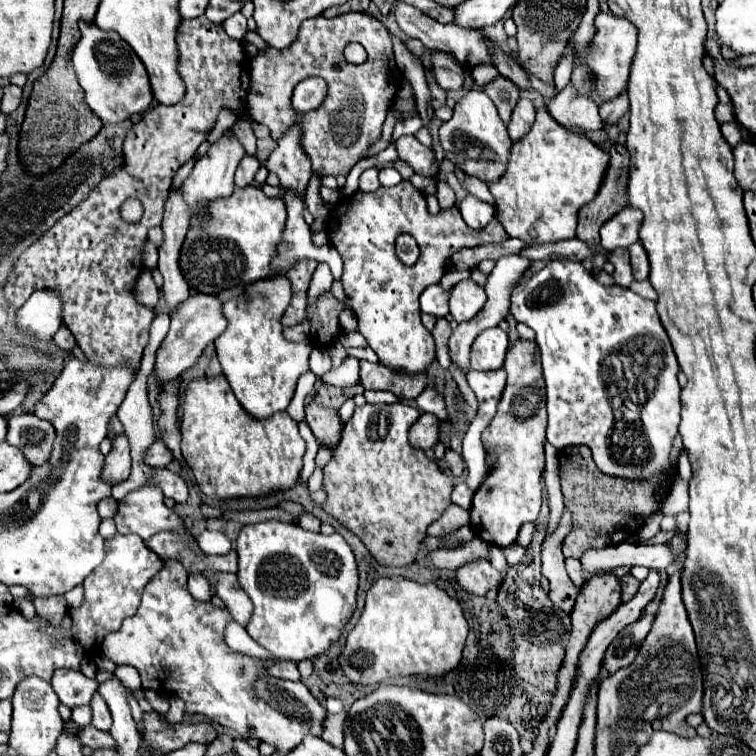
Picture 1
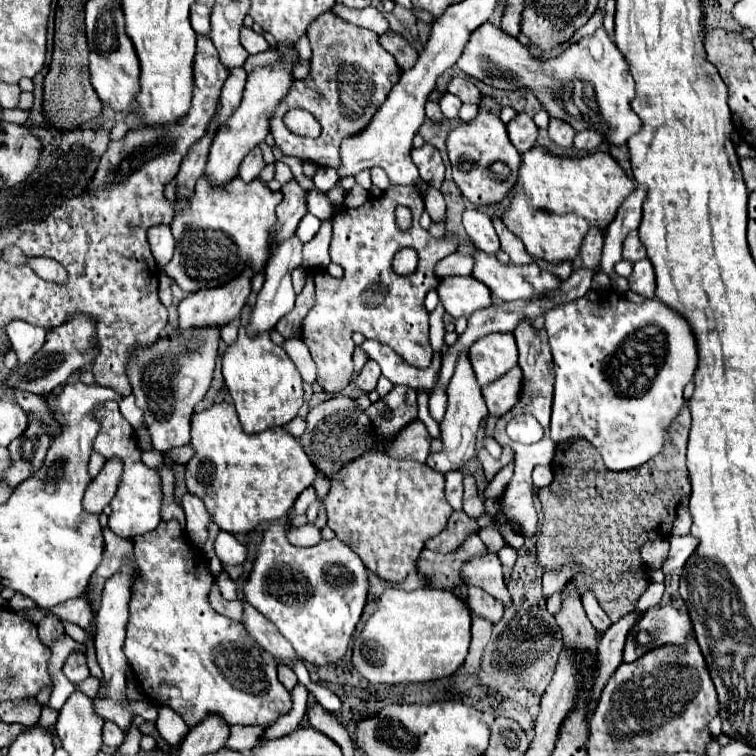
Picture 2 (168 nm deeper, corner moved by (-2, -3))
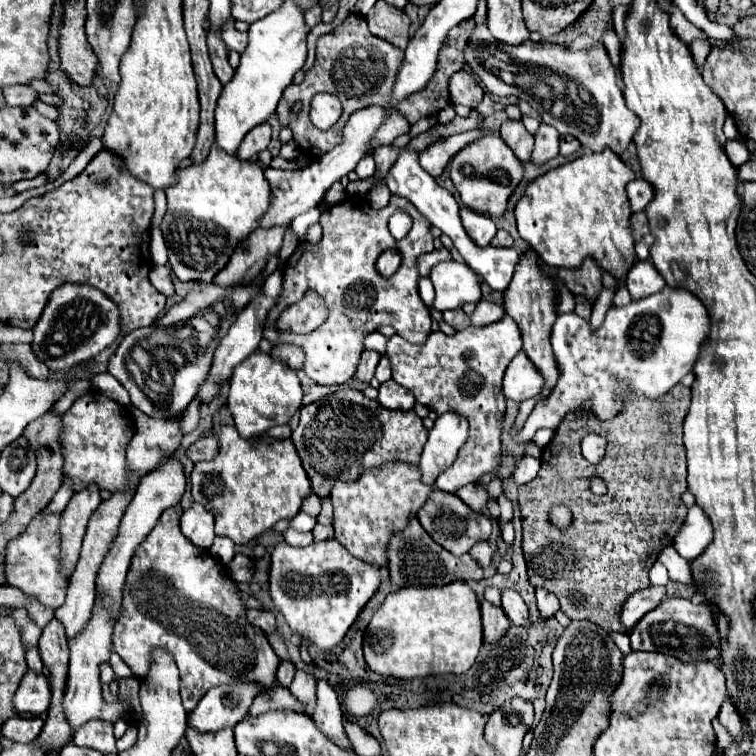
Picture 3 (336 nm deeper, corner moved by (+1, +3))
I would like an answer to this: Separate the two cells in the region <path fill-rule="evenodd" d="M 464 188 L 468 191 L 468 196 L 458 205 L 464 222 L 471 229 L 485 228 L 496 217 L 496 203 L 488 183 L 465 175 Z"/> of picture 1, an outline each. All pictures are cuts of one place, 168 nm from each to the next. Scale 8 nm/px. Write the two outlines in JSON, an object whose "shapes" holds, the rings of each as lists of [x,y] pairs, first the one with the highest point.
{"shapes":[[[[465,175],[464,188],[468,191],[468,195],[473,195],[475,198],[496,207],[495,200],[491,195],[491,191],[489,191],[488,183],[482,182],[482,180],[475,177]]],[[[468,195],[459,203],[458,209],[467,226],[471,229],[485,228],[493,217],[496,209],[491,204],[483,202],[473,195]]]]}

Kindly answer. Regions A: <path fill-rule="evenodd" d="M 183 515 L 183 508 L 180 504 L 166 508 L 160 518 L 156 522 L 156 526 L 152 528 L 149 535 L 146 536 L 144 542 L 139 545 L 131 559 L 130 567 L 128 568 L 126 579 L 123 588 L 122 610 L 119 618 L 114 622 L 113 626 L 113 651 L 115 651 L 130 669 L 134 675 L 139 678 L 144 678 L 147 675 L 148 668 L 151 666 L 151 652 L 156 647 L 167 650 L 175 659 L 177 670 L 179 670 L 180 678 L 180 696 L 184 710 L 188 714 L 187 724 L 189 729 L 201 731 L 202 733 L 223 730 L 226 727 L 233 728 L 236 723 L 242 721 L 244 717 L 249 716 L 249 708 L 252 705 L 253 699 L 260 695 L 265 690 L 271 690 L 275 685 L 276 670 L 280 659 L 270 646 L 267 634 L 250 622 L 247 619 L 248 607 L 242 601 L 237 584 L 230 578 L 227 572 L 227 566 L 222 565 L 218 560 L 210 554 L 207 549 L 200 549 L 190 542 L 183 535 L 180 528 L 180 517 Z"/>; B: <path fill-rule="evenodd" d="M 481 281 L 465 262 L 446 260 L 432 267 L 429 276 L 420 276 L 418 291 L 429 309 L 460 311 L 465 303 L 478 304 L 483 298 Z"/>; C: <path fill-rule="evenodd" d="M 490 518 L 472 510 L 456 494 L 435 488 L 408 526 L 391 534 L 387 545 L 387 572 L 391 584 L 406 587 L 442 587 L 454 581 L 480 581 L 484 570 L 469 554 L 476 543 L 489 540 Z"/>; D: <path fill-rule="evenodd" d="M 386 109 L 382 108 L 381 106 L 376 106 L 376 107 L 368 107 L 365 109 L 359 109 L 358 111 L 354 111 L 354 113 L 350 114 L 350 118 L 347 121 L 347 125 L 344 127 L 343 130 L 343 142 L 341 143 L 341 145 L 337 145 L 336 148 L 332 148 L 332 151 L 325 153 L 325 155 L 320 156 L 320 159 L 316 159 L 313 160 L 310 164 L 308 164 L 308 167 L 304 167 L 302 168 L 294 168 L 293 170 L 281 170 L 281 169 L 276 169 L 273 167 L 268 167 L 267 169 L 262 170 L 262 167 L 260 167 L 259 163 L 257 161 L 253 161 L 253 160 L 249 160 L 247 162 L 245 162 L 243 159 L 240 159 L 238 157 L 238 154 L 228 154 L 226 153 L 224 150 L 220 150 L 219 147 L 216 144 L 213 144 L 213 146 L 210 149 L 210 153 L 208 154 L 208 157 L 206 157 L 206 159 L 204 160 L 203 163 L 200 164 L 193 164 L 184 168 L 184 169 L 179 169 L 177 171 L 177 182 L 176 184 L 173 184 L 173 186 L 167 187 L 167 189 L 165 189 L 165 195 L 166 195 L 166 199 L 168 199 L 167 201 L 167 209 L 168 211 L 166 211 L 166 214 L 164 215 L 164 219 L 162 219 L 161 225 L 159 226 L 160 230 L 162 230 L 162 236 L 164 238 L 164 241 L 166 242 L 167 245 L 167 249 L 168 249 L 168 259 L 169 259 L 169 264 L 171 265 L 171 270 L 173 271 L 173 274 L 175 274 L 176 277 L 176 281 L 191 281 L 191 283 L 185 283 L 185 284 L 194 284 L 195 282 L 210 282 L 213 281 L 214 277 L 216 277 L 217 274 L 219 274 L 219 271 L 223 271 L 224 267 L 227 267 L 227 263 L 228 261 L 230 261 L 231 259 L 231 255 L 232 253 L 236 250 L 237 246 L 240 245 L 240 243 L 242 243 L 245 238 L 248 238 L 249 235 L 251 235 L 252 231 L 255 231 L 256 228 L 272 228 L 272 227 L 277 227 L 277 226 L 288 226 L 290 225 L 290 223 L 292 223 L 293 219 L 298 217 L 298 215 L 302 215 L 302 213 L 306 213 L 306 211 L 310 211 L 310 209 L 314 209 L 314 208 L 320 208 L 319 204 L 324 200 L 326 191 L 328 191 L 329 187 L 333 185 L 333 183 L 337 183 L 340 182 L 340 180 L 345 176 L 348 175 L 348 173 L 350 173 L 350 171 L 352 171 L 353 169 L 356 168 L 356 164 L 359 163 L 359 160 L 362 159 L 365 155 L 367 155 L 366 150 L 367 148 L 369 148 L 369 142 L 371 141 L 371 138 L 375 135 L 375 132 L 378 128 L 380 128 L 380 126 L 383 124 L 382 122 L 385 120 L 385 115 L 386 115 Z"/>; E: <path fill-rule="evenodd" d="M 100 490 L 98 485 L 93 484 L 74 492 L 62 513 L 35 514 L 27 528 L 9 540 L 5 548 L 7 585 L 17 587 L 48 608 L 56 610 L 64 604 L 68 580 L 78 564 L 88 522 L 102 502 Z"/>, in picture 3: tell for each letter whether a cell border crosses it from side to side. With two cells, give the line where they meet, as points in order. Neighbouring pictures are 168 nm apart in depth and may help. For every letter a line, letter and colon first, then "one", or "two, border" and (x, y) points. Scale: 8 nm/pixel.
A: two, border (265, 689), (259, 682), (249, 681), (232, 681), (213, 686), (188, 715)
B: two, border (429, 276), (428, 278), (434, 290), (431, 307)
C: two, border (417, 516), (416, 518), (421, 526), (447, 550), (457, 555), (465, 552), (468, 553)
D: two, border (264, 171), (265, 179), (270, 187), (270, 201), (265, 213), (258, 220), (259, 227)
E: two, border (60, 514), (58, 520), (60, 572), (67, 580)

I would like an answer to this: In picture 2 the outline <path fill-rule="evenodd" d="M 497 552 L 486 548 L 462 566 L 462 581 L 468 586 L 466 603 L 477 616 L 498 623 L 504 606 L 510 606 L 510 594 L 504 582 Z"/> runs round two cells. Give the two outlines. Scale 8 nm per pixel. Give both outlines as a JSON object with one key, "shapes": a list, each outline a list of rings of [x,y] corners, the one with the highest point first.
{"shapes":[[[[486,548],[478,556],[471,557],[462,566],[462,581],[467,586],[480,587],[483,591],[510,606],[510,594],[504,582],[501,560],[497,552]]],[[[468,586],[466,603],[477,616],[489,620],[491,624],[498,623],[504,613],[502,601],[498,601],[480,587]]]]}

